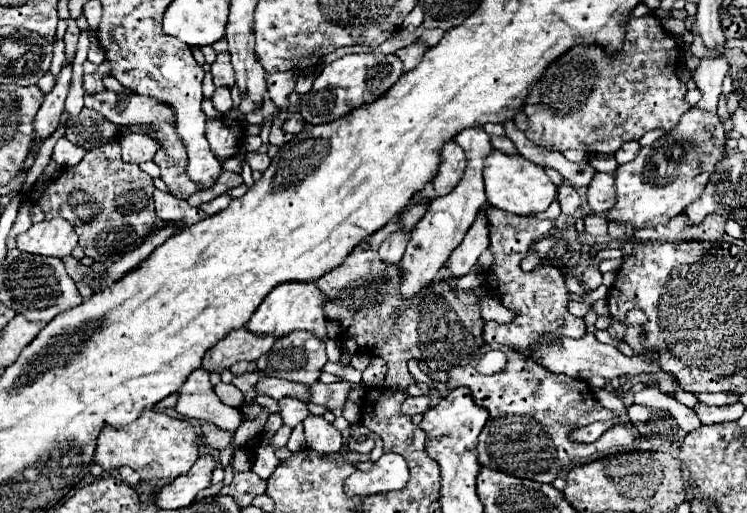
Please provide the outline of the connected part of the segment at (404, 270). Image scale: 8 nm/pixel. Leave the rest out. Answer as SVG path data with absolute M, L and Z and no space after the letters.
M465 128L455 136L455 142L465 150L467 154L467 170L463 180L457 184L453 192L449 192L443 198L435 198L427 210L427 214L419 220L419 224L411 230L411 238L407 242L407 250L399 262L401 268L401 284L399 284L399 294L405 300L411 300L417 296L423 286L433 282L443 268L443 262L447 262L451 250L459 246L463 240L463 234L469 230L473 220L477 218L479 208L487 202L485 198L485 188L483 188L483 160L493 152L493 146L489 142L489 134L483 128Z

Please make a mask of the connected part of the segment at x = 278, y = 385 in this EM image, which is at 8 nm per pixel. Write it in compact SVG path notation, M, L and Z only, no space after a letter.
M269 376L259 378L259 382L255 386L255 394L267 394L267 396L271 396L275 400L279 400L283 396L295 396L295 398L307 402L307 386L299 386L295 382L269 378Z

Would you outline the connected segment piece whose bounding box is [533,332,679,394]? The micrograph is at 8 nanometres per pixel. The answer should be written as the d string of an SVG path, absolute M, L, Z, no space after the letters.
M587 332L579 340L555 338L555 342L551 342L549 346L541 346L533 356L547 370L559 372L559 374L565 374L565 376L571 376L571 378L579 378L579 380L589 380L591 376L603 376L607 380L617 378L623 384L645 382L649 388L657 388L665 394L673 394L679 388L675 376L669 374L669 372L663 372L663 368L659 364L659 352L657 350L645 350L645 352L635 354L635 356L625 356L615 346L599 342L591 332Z

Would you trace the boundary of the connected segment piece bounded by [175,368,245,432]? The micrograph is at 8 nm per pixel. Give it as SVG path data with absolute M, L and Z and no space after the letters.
M205 368L193 370L187 382L179 388L179 402L175 410L185 418L207 420L227 432L237 432L245 422L245 414L239 408L225 406L217 398L209 382L209 372Z

